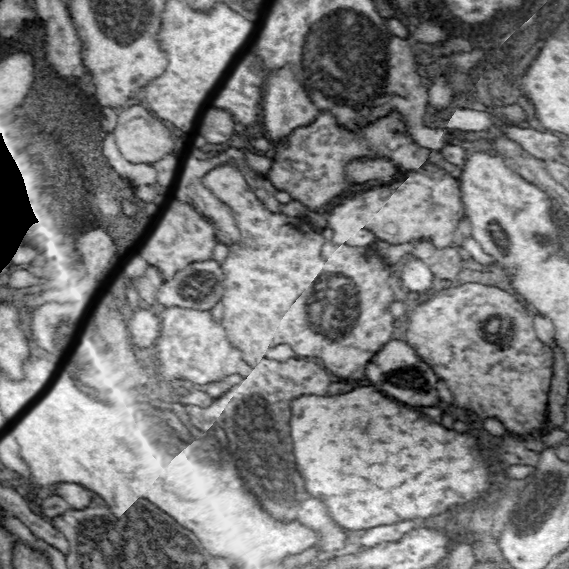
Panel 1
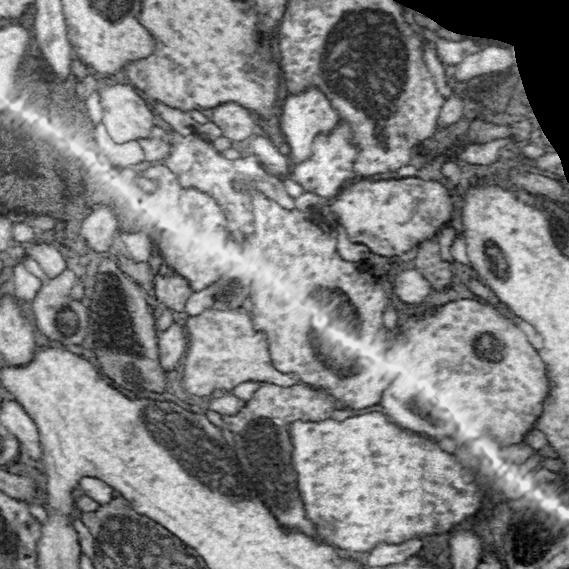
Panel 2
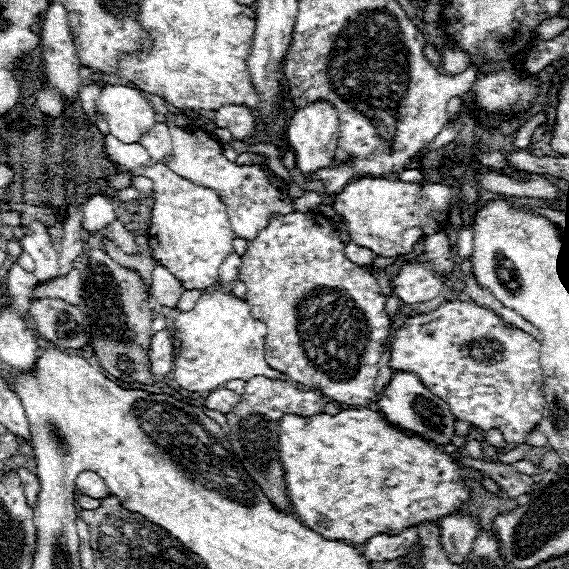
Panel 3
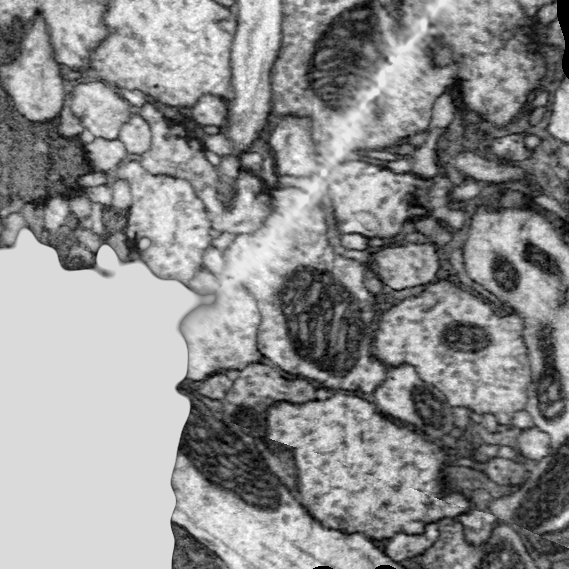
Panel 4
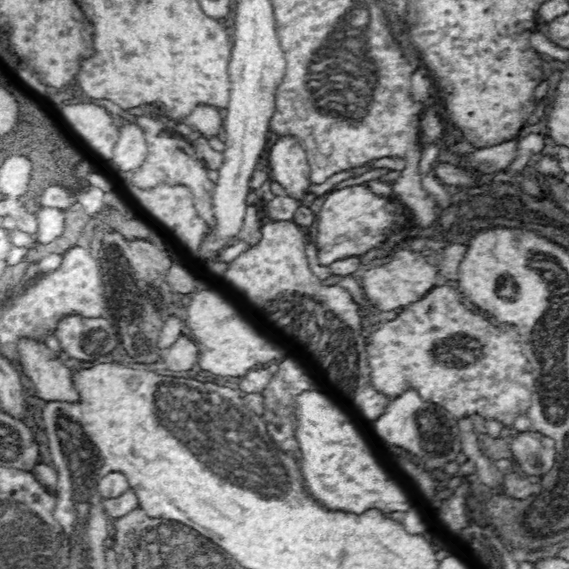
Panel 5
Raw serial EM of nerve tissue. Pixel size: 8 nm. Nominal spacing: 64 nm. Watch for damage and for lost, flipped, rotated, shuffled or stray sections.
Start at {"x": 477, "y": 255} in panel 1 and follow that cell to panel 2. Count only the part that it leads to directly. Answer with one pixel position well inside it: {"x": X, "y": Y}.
{"x": 458, "y": 249}

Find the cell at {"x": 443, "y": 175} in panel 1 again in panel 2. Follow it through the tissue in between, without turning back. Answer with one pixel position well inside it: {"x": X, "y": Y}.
{"x": 389, "y": 217}

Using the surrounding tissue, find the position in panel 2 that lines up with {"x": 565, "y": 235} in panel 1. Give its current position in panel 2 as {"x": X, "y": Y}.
{"x": 558, "y": 250}

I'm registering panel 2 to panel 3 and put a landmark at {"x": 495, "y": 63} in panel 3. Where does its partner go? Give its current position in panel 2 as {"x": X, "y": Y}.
{"x": 489, "y": 59}

